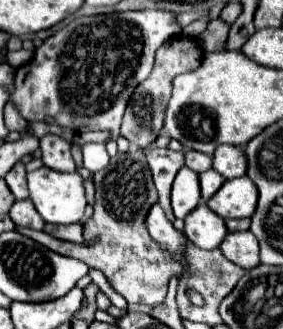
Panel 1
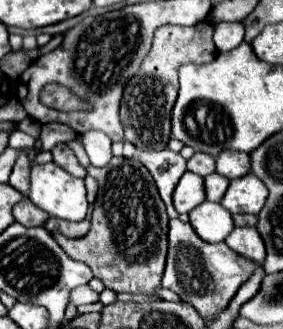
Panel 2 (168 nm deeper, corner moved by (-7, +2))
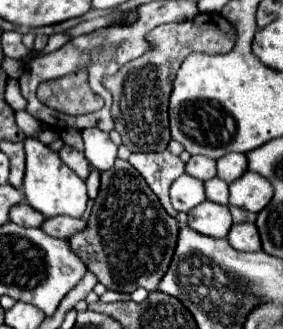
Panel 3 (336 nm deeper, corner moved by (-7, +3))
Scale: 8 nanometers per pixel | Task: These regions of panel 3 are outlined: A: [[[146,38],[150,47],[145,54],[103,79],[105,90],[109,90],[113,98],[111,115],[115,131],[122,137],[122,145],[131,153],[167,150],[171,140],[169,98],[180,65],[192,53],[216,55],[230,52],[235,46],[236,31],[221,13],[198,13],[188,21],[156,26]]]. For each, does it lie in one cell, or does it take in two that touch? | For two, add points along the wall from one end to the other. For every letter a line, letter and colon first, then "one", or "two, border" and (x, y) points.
A: one

